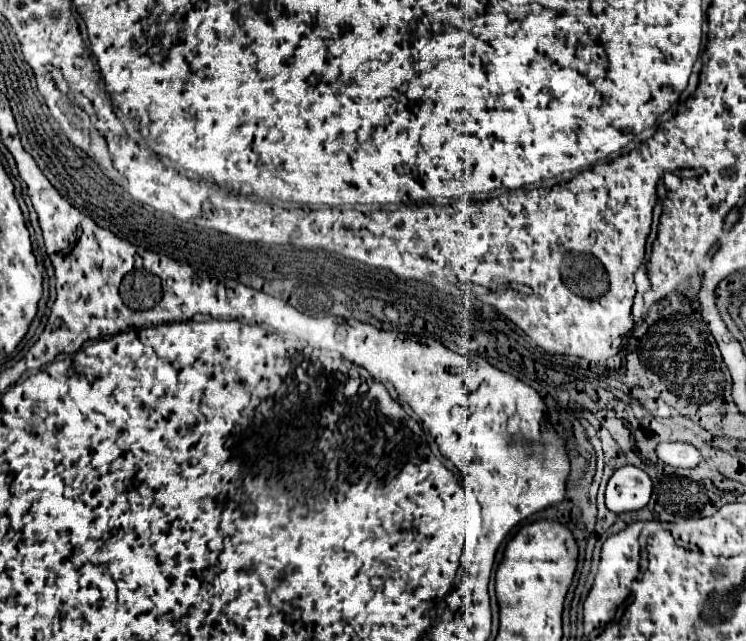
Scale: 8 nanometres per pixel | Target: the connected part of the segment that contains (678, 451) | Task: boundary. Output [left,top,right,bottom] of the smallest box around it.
[656,442,702,468]

